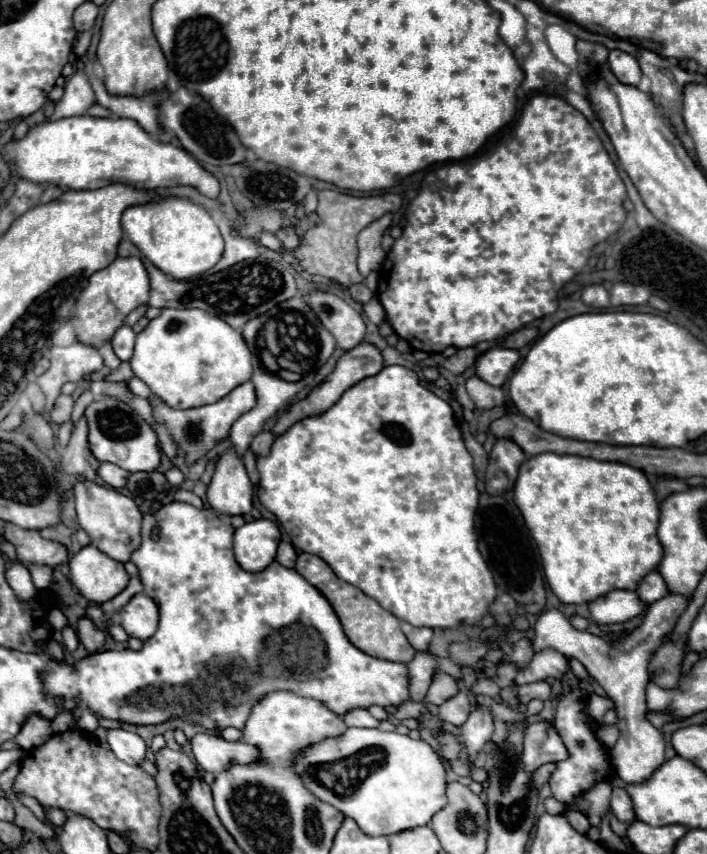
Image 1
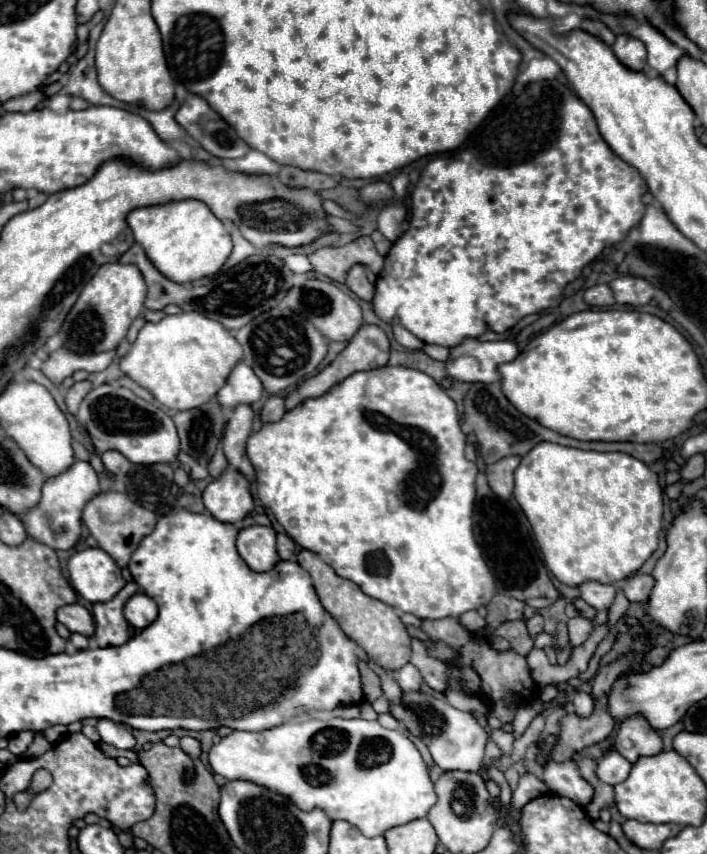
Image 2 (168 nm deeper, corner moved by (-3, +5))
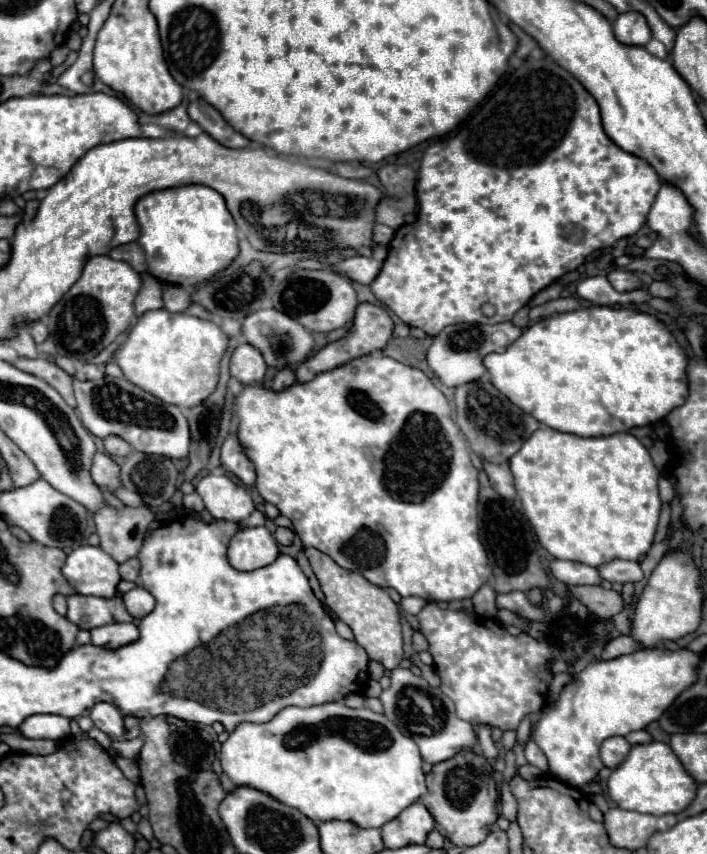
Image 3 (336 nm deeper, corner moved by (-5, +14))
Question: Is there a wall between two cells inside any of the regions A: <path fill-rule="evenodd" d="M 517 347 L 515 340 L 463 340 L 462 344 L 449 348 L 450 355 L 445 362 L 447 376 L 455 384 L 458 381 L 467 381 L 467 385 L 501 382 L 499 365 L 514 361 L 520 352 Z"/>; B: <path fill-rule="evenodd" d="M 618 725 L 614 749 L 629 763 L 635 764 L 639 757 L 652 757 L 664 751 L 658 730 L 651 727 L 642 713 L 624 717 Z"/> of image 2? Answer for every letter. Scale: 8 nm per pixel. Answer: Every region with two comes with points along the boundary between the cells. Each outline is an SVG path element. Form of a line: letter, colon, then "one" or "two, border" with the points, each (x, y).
A: one
B: one

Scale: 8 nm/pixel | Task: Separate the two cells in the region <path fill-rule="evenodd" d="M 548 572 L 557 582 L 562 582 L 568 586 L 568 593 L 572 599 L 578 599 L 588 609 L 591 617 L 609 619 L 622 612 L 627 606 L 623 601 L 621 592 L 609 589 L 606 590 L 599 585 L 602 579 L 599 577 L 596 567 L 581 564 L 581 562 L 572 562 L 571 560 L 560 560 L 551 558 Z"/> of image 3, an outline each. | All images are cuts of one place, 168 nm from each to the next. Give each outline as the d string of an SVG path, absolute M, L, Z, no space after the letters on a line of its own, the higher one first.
M554 558L549 561L548 572L565 586L599 585L602 582L594 566Z
M601 585L568 587L572 599L578 599L588 609L591 617L609 619L622 612L627 606L621 592L602 588Z

